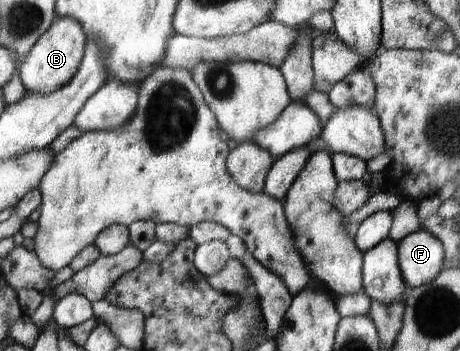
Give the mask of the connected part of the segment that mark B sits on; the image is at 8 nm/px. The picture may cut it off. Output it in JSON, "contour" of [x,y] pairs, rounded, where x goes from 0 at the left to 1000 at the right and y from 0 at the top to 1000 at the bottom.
{"contour":[[[150,48],[124,54],[122,68],[85,108],[83,125],[39,188],[39,208],[61,268],[107,271],[146,242],[170,208],[187,148],[189,117],[187,91],[172,57]]]}

